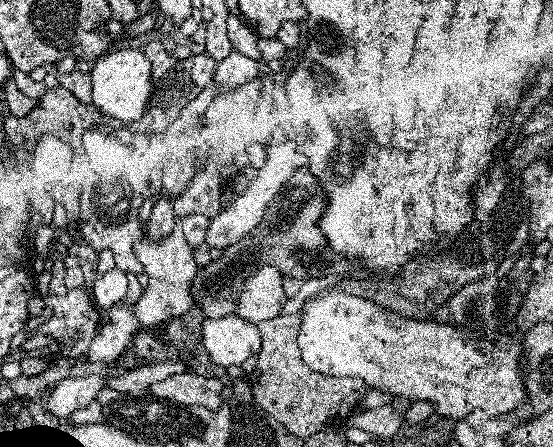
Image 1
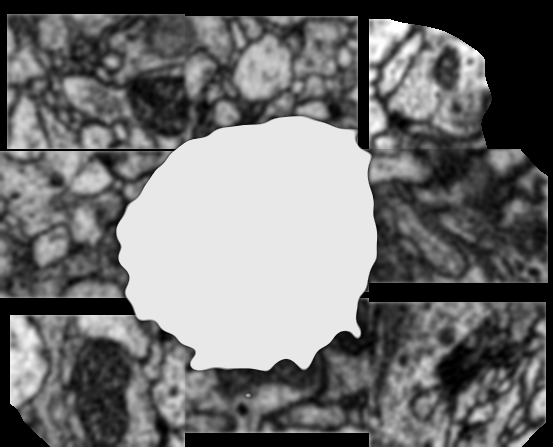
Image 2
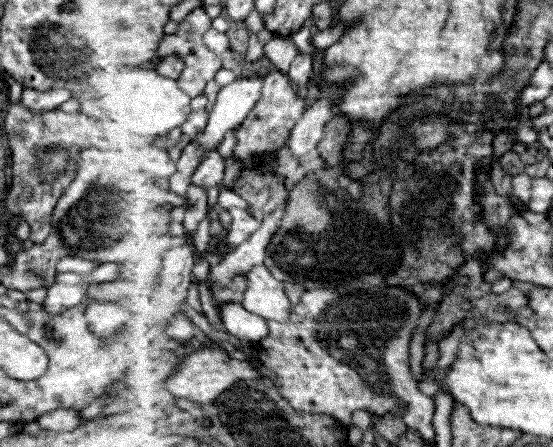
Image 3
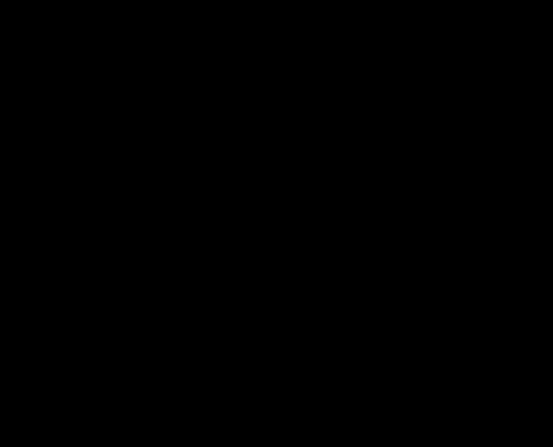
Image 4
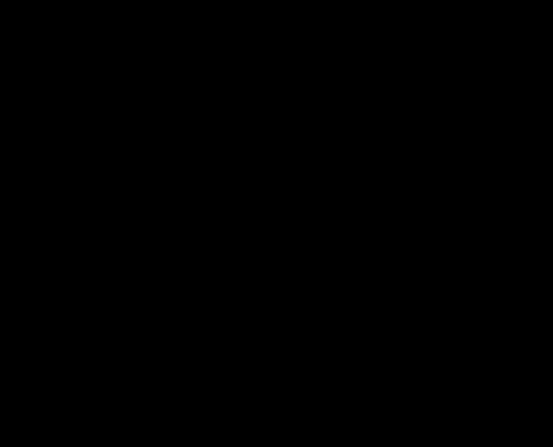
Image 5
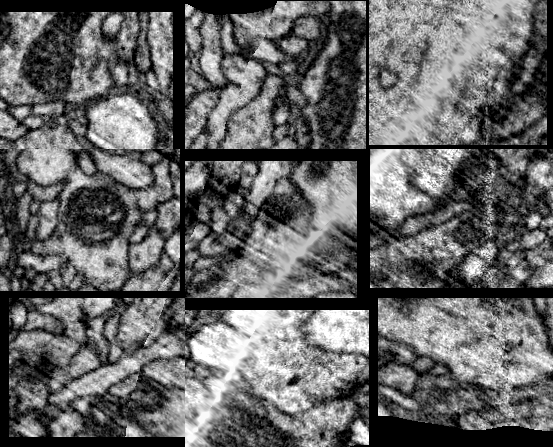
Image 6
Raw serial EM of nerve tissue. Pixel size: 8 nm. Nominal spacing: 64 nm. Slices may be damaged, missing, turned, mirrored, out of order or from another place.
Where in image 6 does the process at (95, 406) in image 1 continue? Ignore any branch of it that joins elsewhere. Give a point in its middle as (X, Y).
(63, 430)

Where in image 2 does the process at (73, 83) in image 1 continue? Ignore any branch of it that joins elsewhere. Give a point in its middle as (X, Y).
(253, 30)

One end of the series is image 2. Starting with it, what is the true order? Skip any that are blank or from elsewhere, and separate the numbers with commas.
2, 3, 6, 1

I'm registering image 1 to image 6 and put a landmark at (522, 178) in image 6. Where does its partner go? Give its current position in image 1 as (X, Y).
(513, 196)

